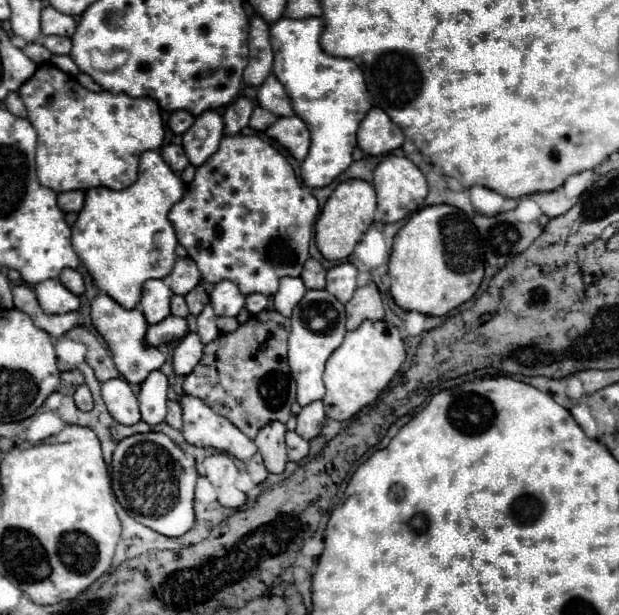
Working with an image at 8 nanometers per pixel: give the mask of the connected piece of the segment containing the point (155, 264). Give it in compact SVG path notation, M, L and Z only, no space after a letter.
M154 150L140 156L138 180L132 186L118 192L104 186L86 192L84 208L72 226L72 248L92 274L98 290L122 308L132 310L138 306L146 280L162 280L172 272L178 242L168 212L182 196L184 182Z

